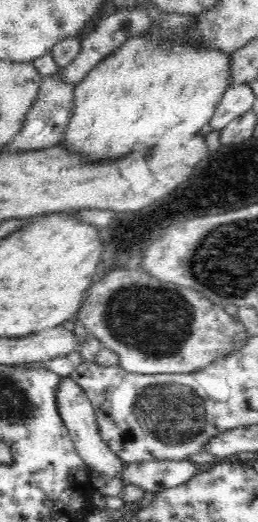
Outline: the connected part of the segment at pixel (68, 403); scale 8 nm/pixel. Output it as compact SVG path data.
M69 376L62 381L60 391L58 391L58 412L60 412L59 414L63 419L65 427L69 430L69 435L74 443L76 452L78 452L78 456L89 467L90 473L94 473L94 476L99 477L107 476L111 479L121 479L127 464L102 440L102 434L100 434L97 417L90 399L88 399L86 393L83 393L83 389L74 383Z

